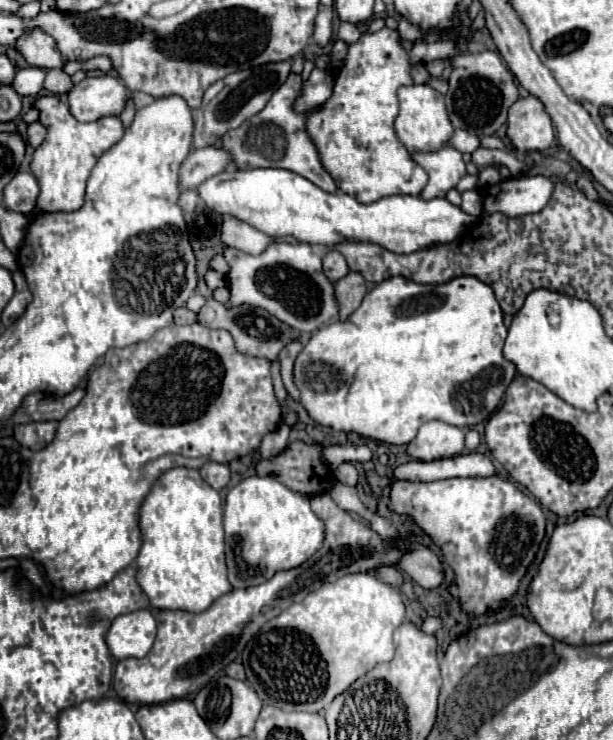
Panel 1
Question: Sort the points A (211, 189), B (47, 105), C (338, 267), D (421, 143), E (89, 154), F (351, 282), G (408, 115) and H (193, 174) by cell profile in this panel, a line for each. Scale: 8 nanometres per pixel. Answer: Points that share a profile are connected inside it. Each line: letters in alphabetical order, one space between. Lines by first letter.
A
B E
C
D G
F
H

